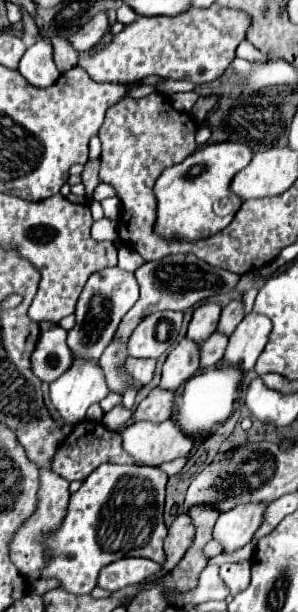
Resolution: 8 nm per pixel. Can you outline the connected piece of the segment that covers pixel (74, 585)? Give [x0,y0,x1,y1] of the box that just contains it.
[41,463,167,595]

